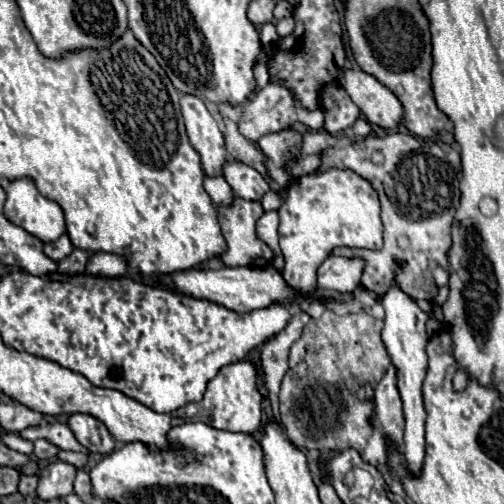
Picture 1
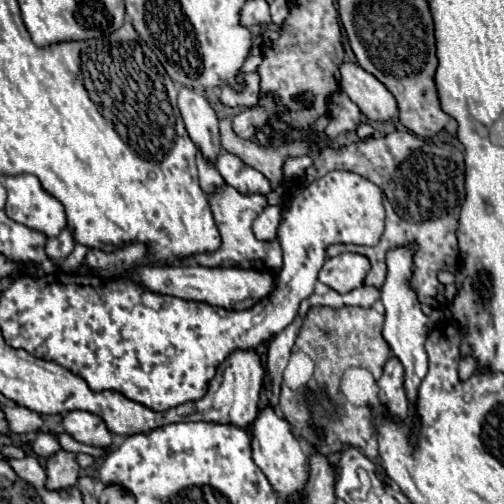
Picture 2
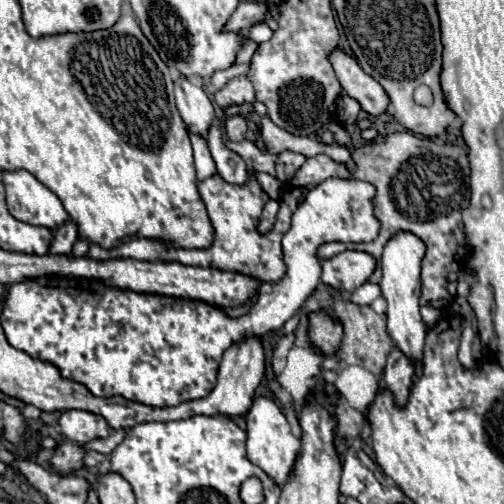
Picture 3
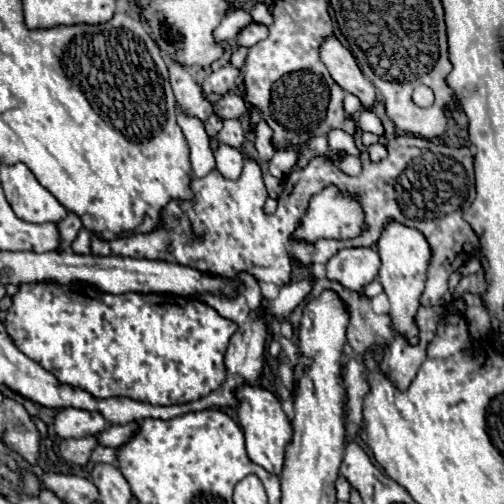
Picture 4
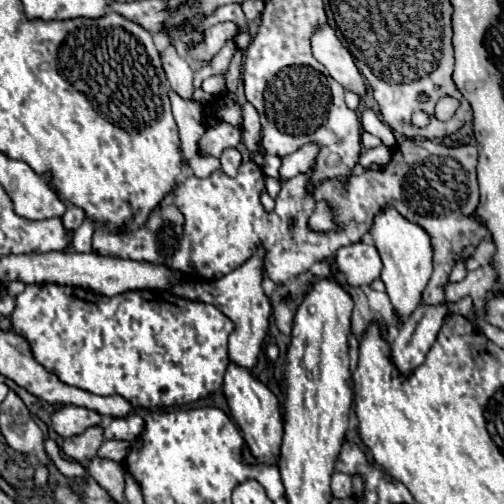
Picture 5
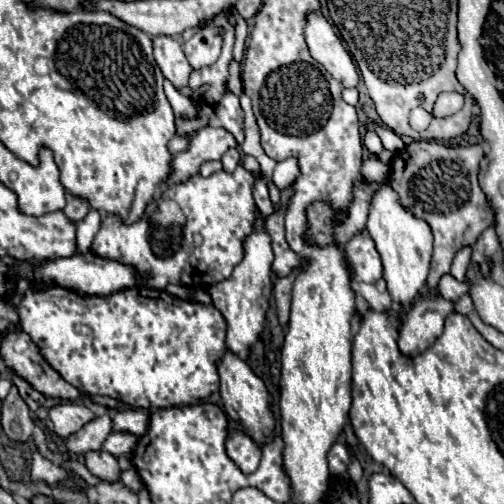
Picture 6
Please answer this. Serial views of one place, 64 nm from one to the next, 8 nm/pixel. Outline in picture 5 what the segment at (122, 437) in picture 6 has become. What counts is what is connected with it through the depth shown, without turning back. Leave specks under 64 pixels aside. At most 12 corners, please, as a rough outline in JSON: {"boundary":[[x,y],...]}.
{"boundary":[[104,440],[100,458],[122,464],[132,442]]}

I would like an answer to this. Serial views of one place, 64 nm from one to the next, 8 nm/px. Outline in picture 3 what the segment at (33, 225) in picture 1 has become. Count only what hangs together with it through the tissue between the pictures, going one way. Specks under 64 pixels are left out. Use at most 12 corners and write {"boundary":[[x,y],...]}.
{"boundary":[[4,170],[16,220],[56,230],[60,198],[28,170]]}

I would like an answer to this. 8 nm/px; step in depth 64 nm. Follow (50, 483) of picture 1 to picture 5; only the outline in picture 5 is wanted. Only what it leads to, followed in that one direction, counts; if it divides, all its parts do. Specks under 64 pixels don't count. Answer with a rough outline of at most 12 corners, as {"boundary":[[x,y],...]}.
{"boundary":[[90,426],[66,438],[62,452],[78,462],[96,456],[104,428]]}

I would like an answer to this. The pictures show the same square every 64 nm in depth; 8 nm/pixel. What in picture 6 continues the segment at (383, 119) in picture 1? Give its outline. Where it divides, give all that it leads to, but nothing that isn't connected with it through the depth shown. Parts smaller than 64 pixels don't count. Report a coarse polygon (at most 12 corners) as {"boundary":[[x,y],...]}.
{"boundary":[[308,12],[310,56],[342,86],[358,84],[356,66],[322,12]]}

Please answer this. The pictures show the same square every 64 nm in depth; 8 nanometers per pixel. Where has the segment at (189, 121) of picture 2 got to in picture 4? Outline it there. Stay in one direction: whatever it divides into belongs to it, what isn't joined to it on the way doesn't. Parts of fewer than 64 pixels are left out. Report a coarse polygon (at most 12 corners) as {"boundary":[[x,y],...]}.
{"boundary":[[170,62],[176,102],[190,116],[206,122],[214,106],[202,96],[188,68]]}

